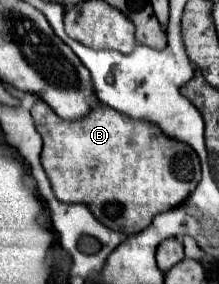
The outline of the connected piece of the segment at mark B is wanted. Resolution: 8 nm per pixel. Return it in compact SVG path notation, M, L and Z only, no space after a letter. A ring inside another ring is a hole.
M39 99L31 115L43 139L41 163L55 197L87 205L97 221L123 235L143 231L155 215L183 203L201 181L199 157L189 145L165 137L153 123L131 119L107 105L79 121L63 121Z

